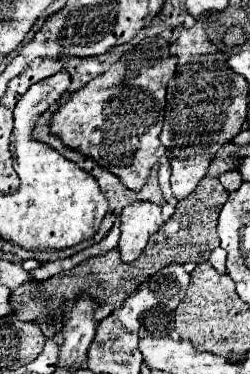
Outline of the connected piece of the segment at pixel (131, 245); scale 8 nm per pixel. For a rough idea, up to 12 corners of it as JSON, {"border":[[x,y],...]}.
{"border":[[128,204],[122,210],[118,250],[132,262],[164,224],[162,206]]}

